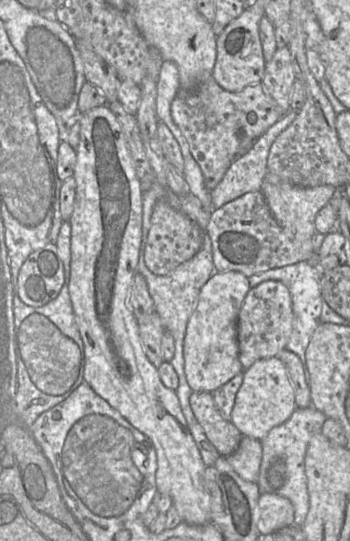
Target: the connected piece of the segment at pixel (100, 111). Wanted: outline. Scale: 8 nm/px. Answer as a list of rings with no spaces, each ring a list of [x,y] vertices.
[[[107,105],[78,116],[79,144],[73,178],[76,197],[71,226],[71,264],[69,294],[79,332],[84,344],[84,381],[133,427],[153,443],[157,455],[157,492],[172,498],[182,522],[203,525],[211,520],[211,494],[205,489],[205,464],[187,426],[176,392],[161,381],[158,369],[144,353],[138,320],[128,303],[130,287],[142,245],[143,189],[132,163],[130,151],[116,116]]]

